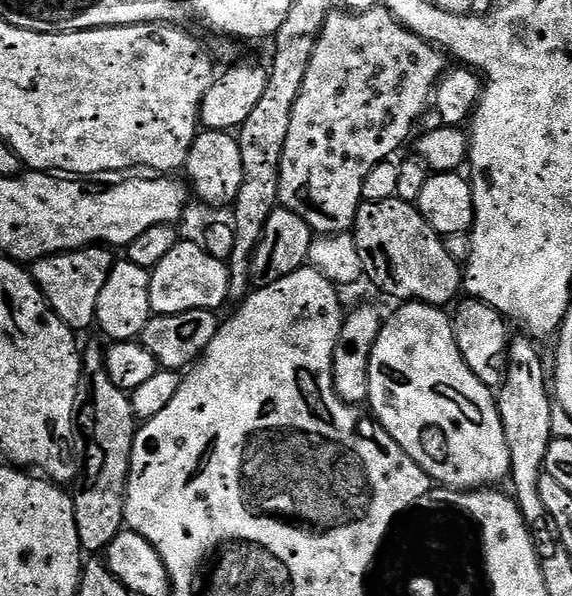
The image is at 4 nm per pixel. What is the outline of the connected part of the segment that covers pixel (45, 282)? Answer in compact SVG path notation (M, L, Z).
M94 245L79 251L61 251L32 264L31 274L37 288L51 305L53 312L75 333L82 333L97 321L99 292L107 285L107 277L115 262L114 252L104 245Z

